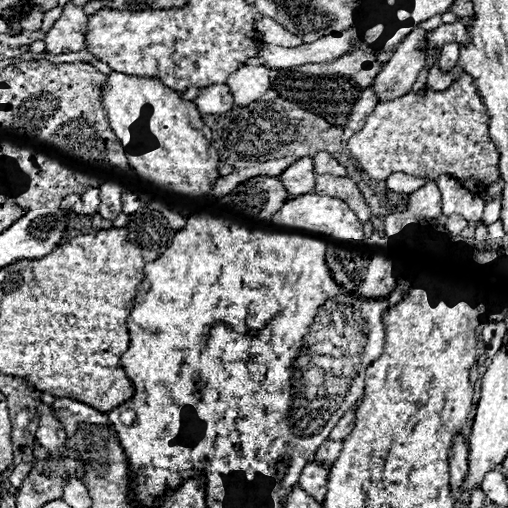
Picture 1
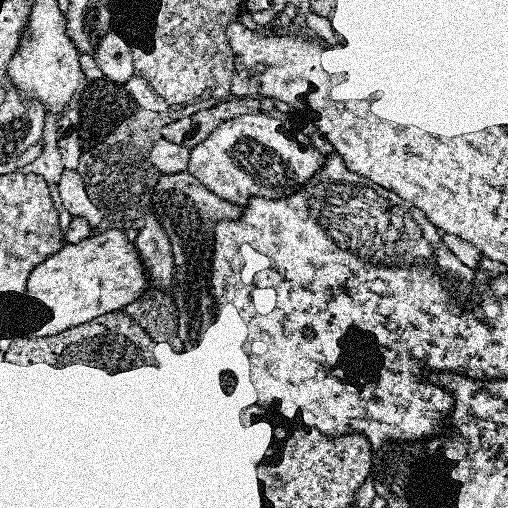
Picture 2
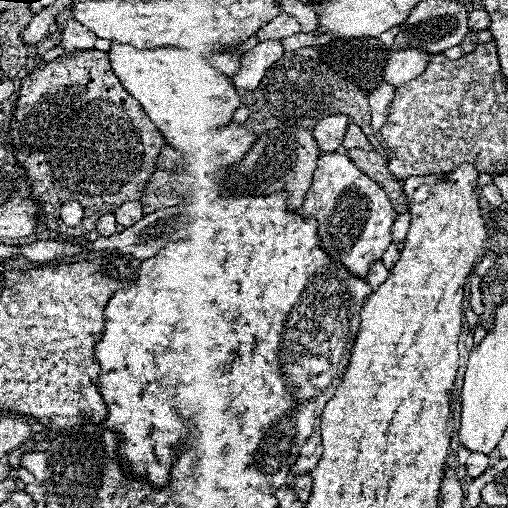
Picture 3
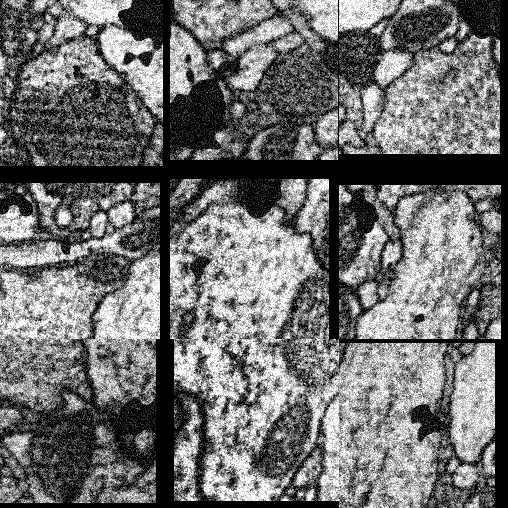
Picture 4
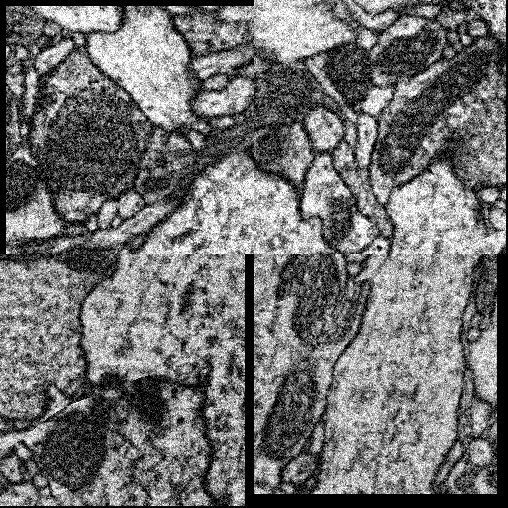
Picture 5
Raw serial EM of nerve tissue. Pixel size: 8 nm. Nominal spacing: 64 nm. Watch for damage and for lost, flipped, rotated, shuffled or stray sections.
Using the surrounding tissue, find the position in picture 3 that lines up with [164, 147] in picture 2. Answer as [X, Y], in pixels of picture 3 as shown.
[335, 130]

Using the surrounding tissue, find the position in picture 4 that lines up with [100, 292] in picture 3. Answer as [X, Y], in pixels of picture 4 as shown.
[90, 295]

